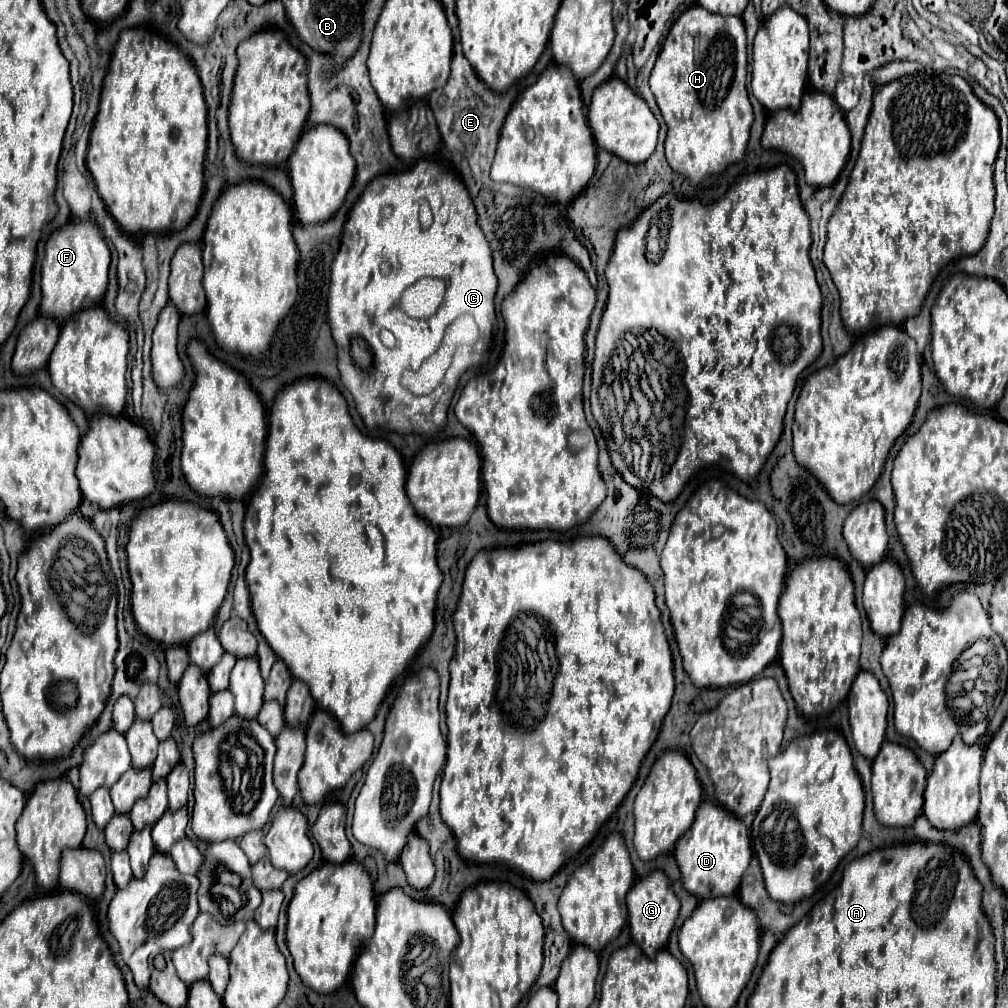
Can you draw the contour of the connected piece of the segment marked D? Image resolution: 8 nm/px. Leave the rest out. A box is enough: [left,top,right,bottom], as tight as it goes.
[674,801,752,899]

